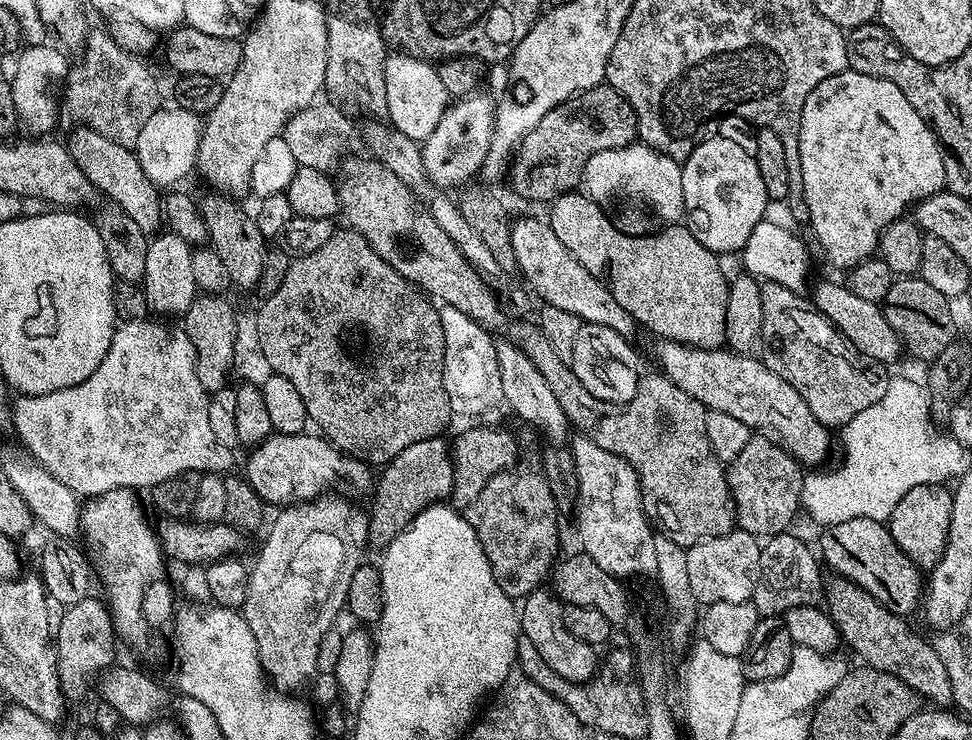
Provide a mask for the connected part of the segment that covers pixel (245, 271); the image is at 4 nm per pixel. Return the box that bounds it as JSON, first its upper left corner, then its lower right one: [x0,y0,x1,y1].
[198,194,270,289]

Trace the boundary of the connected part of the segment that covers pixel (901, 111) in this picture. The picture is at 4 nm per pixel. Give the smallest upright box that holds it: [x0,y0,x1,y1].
[798,70,946,270]

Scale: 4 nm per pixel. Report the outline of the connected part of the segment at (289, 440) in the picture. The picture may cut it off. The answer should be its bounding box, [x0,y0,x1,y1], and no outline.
[242,432,369,506]

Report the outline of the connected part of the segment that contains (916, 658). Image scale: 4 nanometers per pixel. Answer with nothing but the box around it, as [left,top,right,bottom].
[823,575,951,706]

